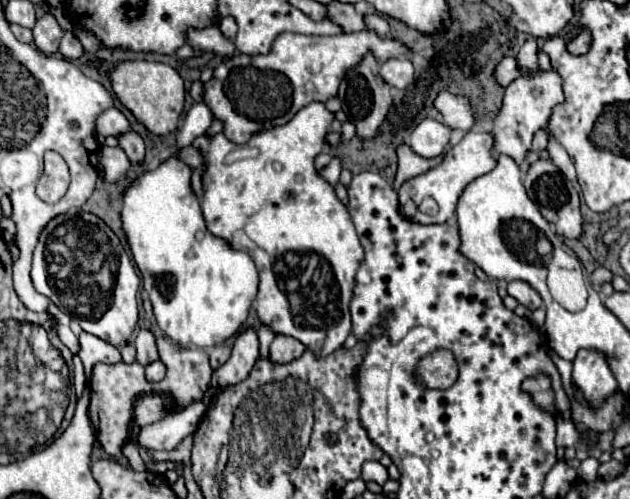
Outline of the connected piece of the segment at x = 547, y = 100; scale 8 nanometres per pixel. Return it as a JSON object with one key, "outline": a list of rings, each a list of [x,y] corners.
{"outline":[[[531,36],[527,42],[521,46],[517,54],[517,68],[521,72],[519,78],[515,78],[503,94],[501,108],[497,116],[493,118],[493,150],[499,154],[511,156],[517,164],[521,164],[527,156],[527,150],[531,146],[533,134],[549,124],[549,118],[553,114],[553,108],[565,100],[563,96],[563,80],[561,76],[551,68],[551,70],[541,70],[539,60],[537,60],[537,40]]]}

